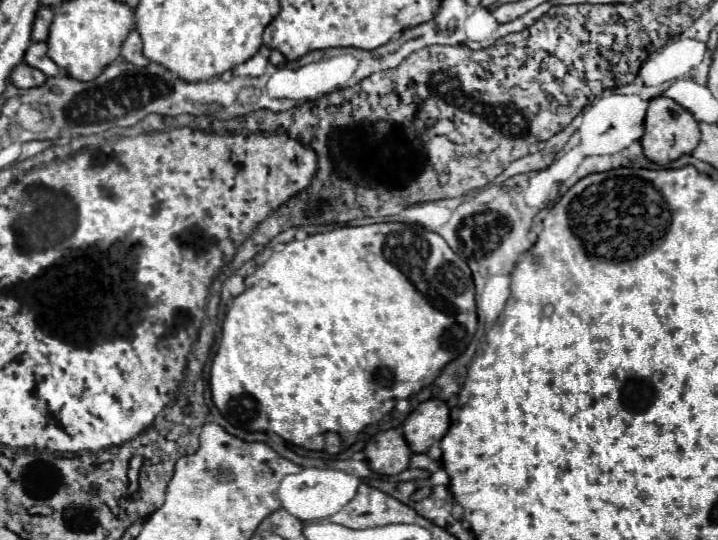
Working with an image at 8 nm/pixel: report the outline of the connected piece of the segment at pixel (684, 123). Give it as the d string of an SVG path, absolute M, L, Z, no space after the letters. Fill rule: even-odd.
M660 95L660 97L654 97L648 105L646 133L640 139L640 143L642 143L644 155L650 161L654 161L658 165L666 165L668 161L674 161L696 149L696 143L700 143L700 127L696 123L696 119L692 119L690 111L684 111L684 107L680 107L674 99Z

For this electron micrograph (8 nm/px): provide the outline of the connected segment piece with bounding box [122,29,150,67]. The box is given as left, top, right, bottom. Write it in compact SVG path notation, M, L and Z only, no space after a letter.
M136 29L130 31L130 35L128 35L126 41L122 43L122 57L124 57L126 61L138 65L138 67L144 67L144 65L150 63L150 61L144 57L144 53L142 53L142 37L140 37L140 33L138 33Z

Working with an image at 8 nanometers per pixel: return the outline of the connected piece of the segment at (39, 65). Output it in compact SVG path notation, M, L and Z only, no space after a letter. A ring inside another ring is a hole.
M30 43L30 47L26 49L24 61L30 67L40 69L46 77L58 77L62 71L56 63L52 63L52 59L46 57L46 43Z

